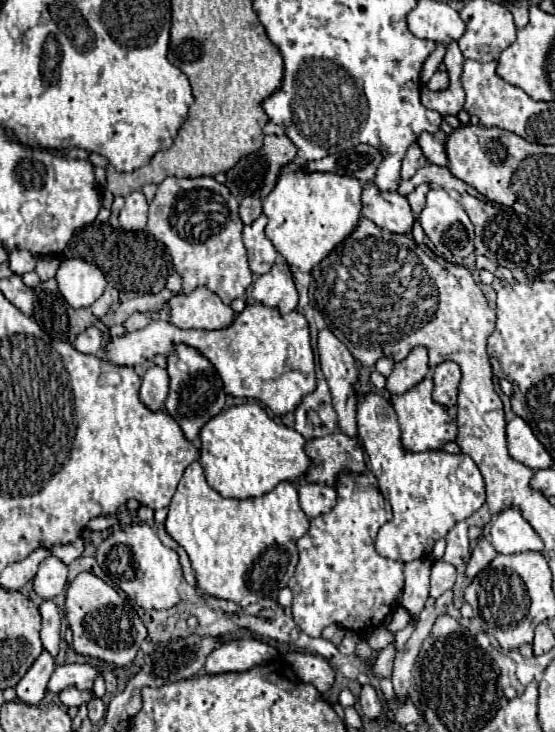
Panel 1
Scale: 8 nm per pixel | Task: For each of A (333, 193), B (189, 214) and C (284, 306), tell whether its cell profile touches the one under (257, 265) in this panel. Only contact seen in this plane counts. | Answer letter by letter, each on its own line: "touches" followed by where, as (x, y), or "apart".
A: touches (267, 236)
B: touches (246, 252)
C: touches (269, 268)

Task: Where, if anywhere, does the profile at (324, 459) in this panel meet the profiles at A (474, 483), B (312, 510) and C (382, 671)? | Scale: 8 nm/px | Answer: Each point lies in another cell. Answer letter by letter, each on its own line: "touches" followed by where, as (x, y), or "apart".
A: touches (364, 453)
B: touches (318, 483)
C: apart

